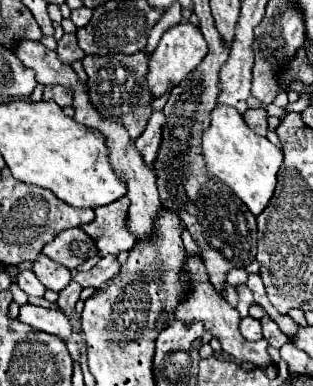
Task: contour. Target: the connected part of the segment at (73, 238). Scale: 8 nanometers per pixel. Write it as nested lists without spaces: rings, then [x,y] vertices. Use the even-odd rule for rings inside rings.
[[[72,228],[66,232],[56,234],[56,238],[44,246],[42,250],[50,260],[66,266],[66,268],[76,268],[88,258],[98,254],[96,242],[82,230],[82,228]]]

